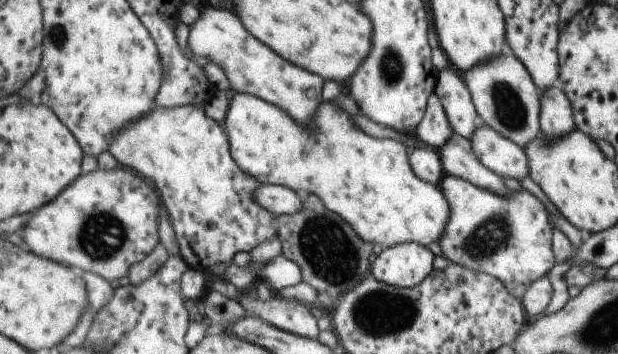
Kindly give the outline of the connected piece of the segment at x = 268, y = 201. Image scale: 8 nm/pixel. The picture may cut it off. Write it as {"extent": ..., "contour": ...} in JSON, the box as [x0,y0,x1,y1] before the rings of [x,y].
{"extent":[254,184,302,217],"contour":[[[260,184],[254,191],[254,200],[276,217],[293,215],[301,209],[302,194],[277,184]]]}

